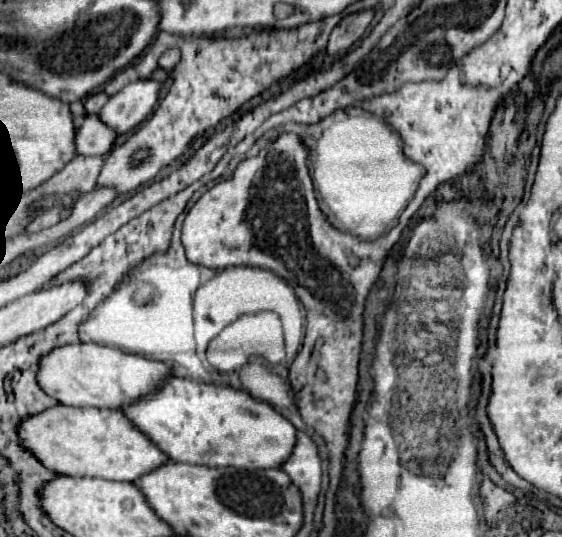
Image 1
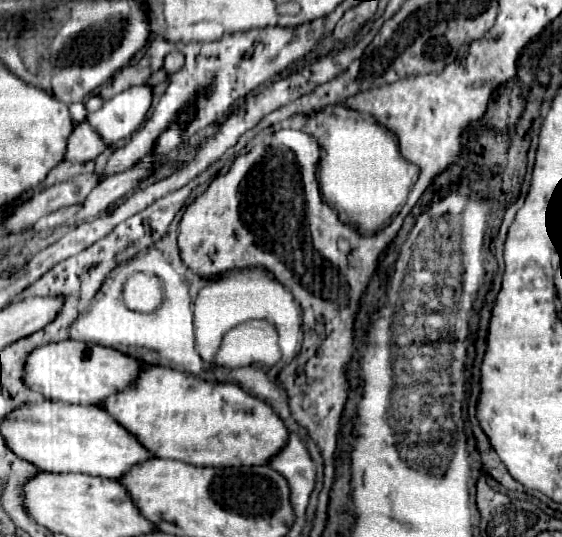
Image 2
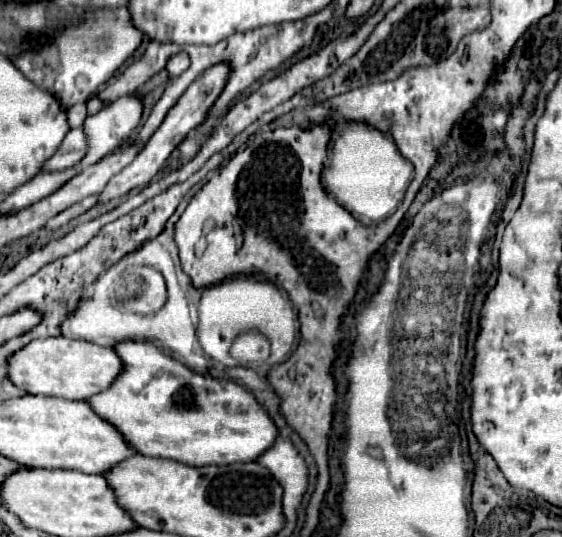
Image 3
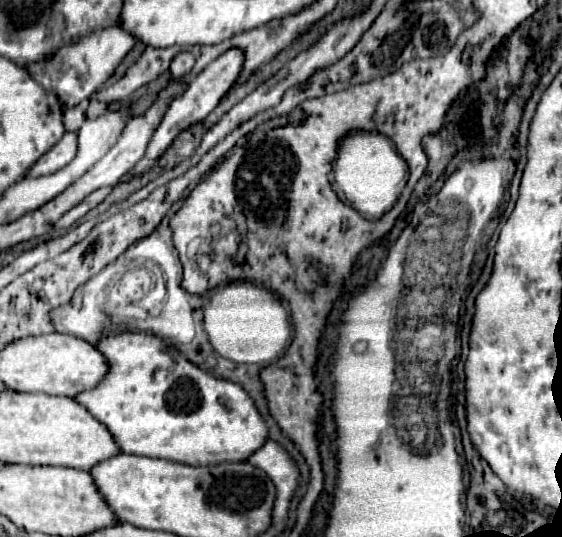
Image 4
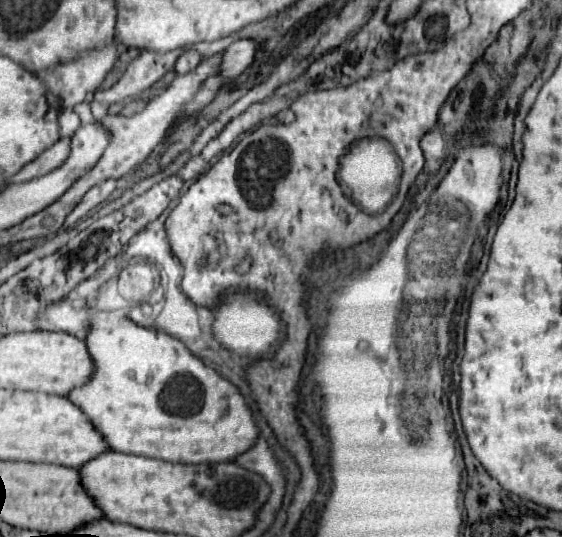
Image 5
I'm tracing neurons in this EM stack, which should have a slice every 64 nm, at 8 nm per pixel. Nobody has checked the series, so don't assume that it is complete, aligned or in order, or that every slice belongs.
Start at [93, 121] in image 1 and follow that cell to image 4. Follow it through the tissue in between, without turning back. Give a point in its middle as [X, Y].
[61, 155]

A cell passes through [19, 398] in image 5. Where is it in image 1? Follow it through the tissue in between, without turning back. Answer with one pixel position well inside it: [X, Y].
[80, 442]

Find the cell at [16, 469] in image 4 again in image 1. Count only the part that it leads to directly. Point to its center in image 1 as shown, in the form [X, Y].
[116, 516]

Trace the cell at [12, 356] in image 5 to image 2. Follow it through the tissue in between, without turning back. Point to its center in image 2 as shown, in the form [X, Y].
[76, 373]

